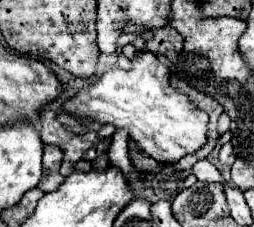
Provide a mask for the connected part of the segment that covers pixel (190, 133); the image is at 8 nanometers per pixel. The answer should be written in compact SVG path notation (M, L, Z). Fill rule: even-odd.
M139 52L133 60L133 70L129 72L111 68L97 78L93 86L83 88L77 98L65 102L63 108L79 118L113 124L115 128L129 128L129 136L141 146L141 150L163 164L175 164L207 144L209 116L203 110L197 110L187 94L171 86L169 68L151 52Z

